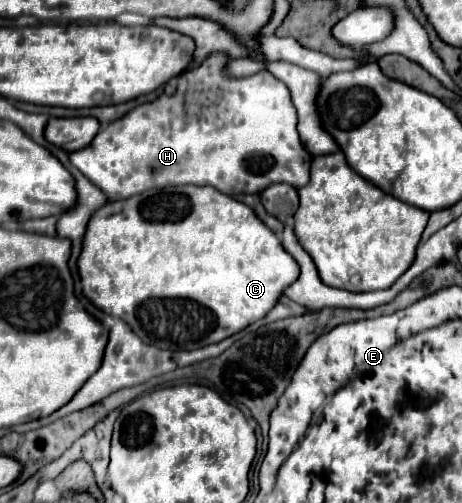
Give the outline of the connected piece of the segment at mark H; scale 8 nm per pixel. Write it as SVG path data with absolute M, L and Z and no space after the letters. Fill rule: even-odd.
M214 52L210 56L206 56L206 60L192 68L192 70L186 70L178 76L178 88L172 96L158 96L156 100L152 102L144 102L144 104L138 104L138 108L132 108L130 112L126 112L126 116L110 122L104 130L100 130L96 134L96 138L92 140L90 146L82 148L82 150L76 150L70 154L70 162L92 182L96 184L108 200L126 200L130 196L136 196L138 192L144 192L144 190L150 190L150 188L166 188L166 186L178 186L178 184L194 184L194 186L214 186L218 188L220 192L224 194L260 194L264 192L270 184L276 184L276 182L284 182L284 184L290 184L294 188L302 188L308 180L310 180L310 160L312 156L306 152L306 148L302 146L300 142L300 136L298 136L298 130L296 130L296 124L298 124L298 116L296 116L296 108L290 100L290 90L286 88L286 84L282 84L280 80L276 80L270 72L258 72L258 74L252 74L252 76L244 76L244 78L234 78L234 76L228 76L224 70L228 66L228 56L224 52Z

